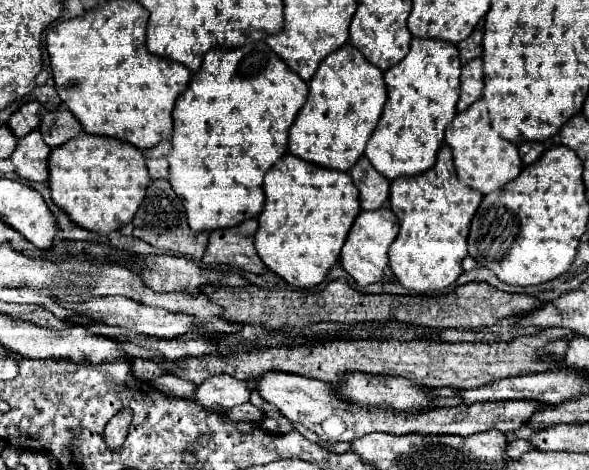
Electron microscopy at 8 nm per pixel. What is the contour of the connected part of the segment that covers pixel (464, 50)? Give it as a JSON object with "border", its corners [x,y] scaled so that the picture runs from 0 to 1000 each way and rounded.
{"border":[[[815,45],[808,53],[808,62],[801,66],[801,74],[795,83],[788,83],[784,91],[778,91],[784,134],[795,134],[808,121],[818,121],[818,74],[822,74],[822,49]]]}

